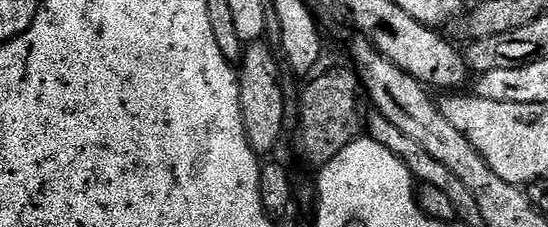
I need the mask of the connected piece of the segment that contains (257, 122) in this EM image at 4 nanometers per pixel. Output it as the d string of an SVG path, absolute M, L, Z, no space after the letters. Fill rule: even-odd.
M251 41L246 47L238 68L240 109L243 112L244 129L251 148L257 155L272 151L284 128L286 100L280 82L278 62L265 41Z

